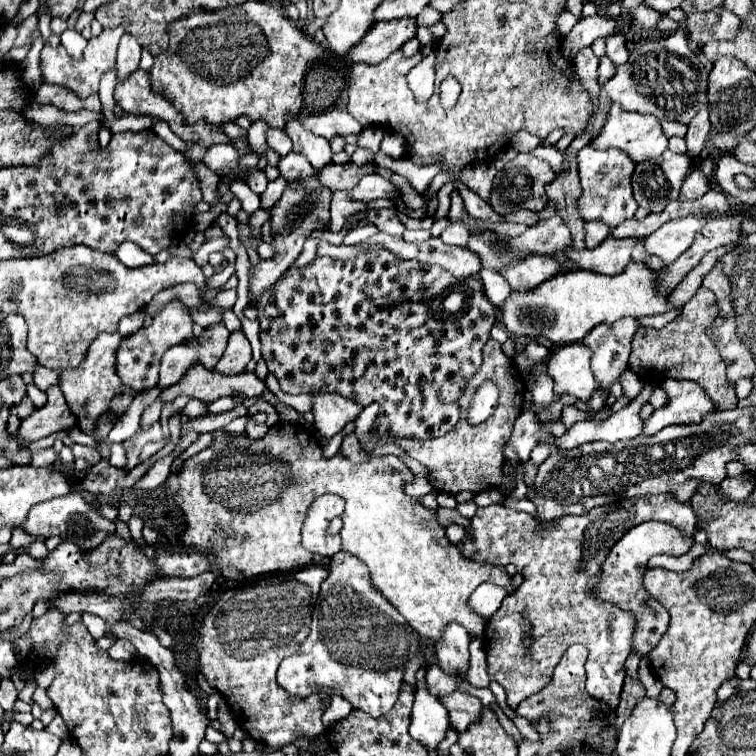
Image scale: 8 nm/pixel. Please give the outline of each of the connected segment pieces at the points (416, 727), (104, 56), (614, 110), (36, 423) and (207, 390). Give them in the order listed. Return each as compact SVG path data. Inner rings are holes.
M426 669L416 673L416 691L409 735L419 741L425 749L435 751L449 731L449 717L441 701L431 695L425 686Z
M121 23L115 29L103 29L99 37L91 37L89 39L89 43L87 43L85 49L91 51L91 53L85 53L83 51L83 57L81 59L73 59L65 51L63 45L51 47L49 43L45 43L43 49L41 49L41 77L43 77L43 81L45 83L51 83L51 85L65 87L65 89L71 89L79 99L85 99L89 95L95 95L99 91L99 79L101 79L101 75L115 67L117 45L119 45L119 39L121 39L121 35L125 31L127 31L127 23Z
M613 103L609 113L607 113L605 125L599 131L599 135L591 141L591 147L619 149L619 151L625 151L635 163L639 163L639 161L645 161L645 159L659 157L667 149L667 137L663 135L657 117L641 115L641 113L629 113L629 111L623 111L617 103Z
M57 385L47 389L47 403L41 409L35 409L29 417L21 419L21 425L15 433L9 433L9 439L13 441L39 441L41 437L47 437L49 433L61 431L65 427L75 425L75 417L71 415L65 397Z
M193 365L187 375L167 387L161 395L163 403L173 401L179 395L191 395L195 399L215 401L223 395L243 395L247 399L253 399L265 391L265 383L249 371L237 373L237 375L221 375L215 369L205 369L201 365Z

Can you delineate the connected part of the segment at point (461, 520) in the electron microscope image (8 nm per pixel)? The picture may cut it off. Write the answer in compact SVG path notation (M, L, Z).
M435 509L435 521L441 525L441 527L449 527L451 523L457 523L464 526L465 530L470 527L470 519L463 517L460 513L457 513L456 509Z

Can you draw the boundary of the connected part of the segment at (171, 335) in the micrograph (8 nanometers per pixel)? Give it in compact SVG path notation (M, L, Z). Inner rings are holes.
M173 299L161 307L161 311L153 317L149 327L141 327L137 333L121 339L117 353L115 353L115 371L117 371L119 379L123 381L123 385L127 385L129 389L137 389L137 391L151 389L157 385L155 377L159 373L161 355L169 347L191 341L191 339L193 339L193 321L189 317L189 311L185 309L185 305L181 301Z

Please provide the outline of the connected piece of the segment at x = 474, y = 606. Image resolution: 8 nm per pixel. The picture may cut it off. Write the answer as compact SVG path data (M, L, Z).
M481 583L471 599L469 599L469 609L475 611L477 615L481 615L483 619L489 619L501 605L501 601L509 595L509 591L501 585L495 585L495 583Z

